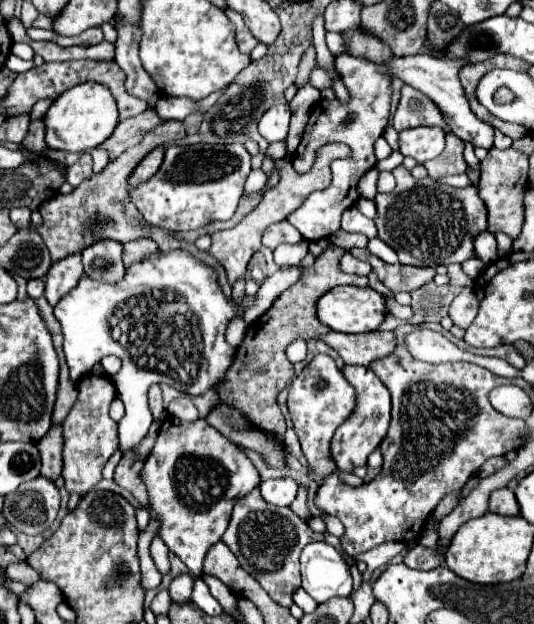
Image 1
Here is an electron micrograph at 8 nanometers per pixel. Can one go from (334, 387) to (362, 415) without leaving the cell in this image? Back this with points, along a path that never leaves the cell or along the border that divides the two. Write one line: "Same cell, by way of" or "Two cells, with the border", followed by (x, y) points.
Two cells, with the border (331, 440), (337, 428), (349, 418), (350, 413), (353, 413), (356, 406), (356, 393), (354, 393), (353, 386), (346, 381), (342, 370)

